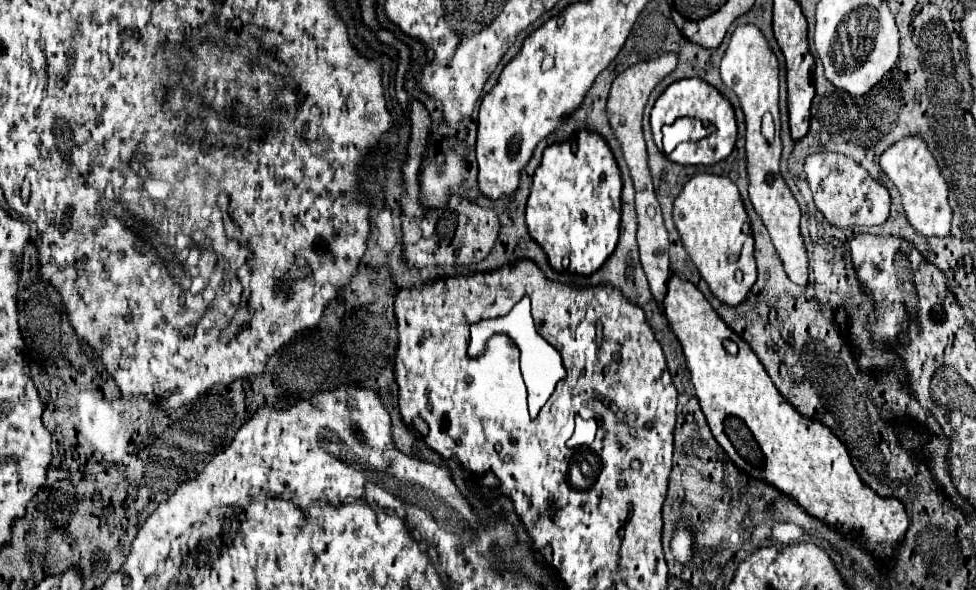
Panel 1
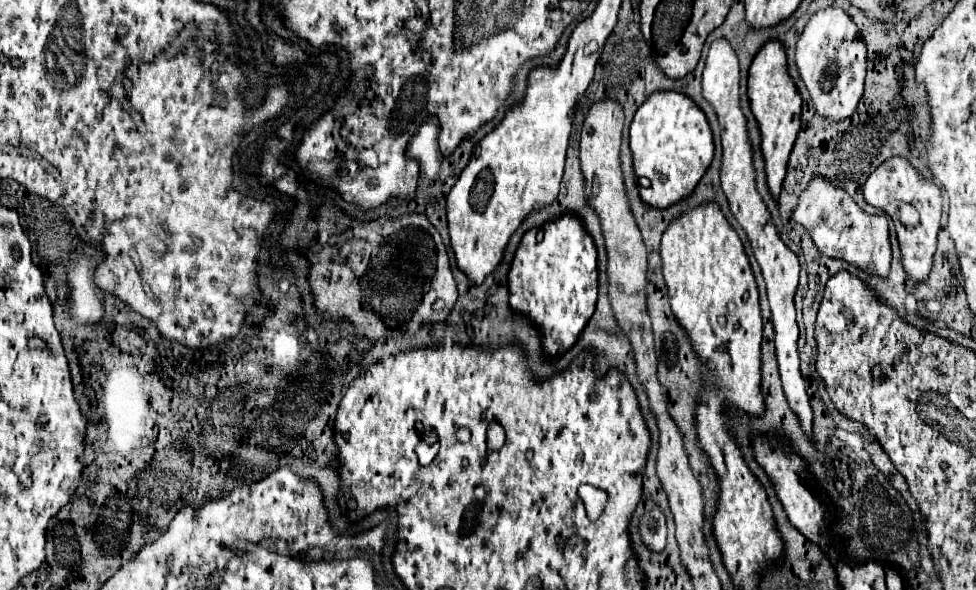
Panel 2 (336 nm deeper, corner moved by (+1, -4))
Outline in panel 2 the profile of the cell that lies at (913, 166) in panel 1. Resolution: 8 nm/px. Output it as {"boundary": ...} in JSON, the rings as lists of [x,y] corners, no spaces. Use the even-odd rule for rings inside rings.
{"boundary":[[[890,158],[882,166],[878,166],[866,180],[862,194],[868,204],[880,206],[888,216],[892,216],[900,250],[904,256],[904,268],[908,274],[924,282],[928,278],[928,272],[932,268],[932,256],[936,252],[936,238],[940,232],[940,214],[942,214],[942,196],[936,184],[926,180],[906,158]],[[902,206],[910,206],[916,210],[918,218],[916,220],[904,220],[902,218]],[[900,208],[900,210],[898,210]]]}

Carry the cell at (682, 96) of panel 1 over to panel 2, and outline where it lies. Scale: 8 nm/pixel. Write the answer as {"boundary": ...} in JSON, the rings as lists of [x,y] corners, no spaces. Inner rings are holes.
{"boundary":[[[654,92],[648,96],[648,100],[636,110],[636,116],[630,126],[630,150],[634,156],[634,174],[650,178],[652,186],[640,190],[642,202],[650,206],[670,206],[682,198],[686,198],[694,186],[700,182],[708,166],[714,158],[714,136],[710,130],[710,124],[706,120],[706,114],[686,96],[680,92]]]}

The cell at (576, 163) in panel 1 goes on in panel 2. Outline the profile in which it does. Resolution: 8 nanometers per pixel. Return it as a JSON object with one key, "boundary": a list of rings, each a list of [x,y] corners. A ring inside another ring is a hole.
{"boundary":[[[564,212],[558,218],[552,218],[548,224],[544,224],[544,240],[538,242],[536,238],[538,228],[532,228],[524,234],[508,274],[508,288],[510,288],[510,308],[514,312],[526,314],[530,320],[536,322],[536,326],[544,334],[544,348],[546,354],[554,356],[558,352],[564,352],[574,344],[574,340],[580,336],[582,328],[586,326],[586,320],[594,314],[596,298],[598,298],[598,252],[594,238],[588,234],[584,220],[574,212]]]}

